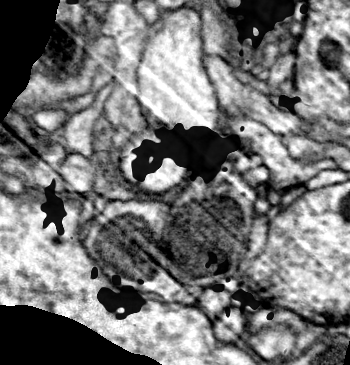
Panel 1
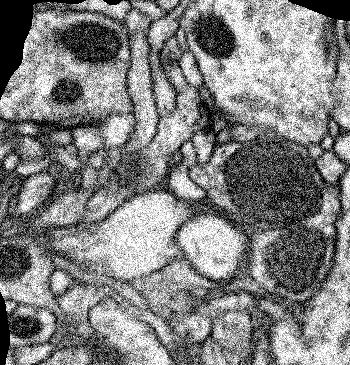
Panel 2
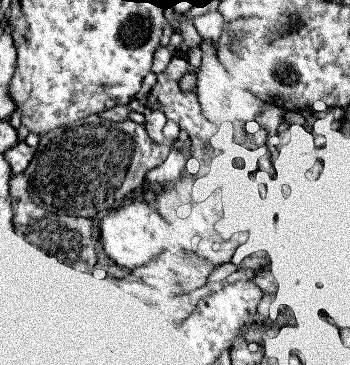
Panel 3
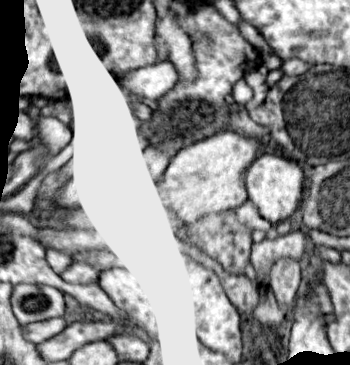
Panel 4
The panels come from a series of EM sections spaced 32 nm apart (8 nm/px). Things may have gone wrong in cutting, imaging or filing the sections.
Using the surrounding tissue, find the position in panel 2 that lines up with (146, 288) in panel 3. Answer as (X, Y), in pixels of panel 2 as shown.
(207, 303)

